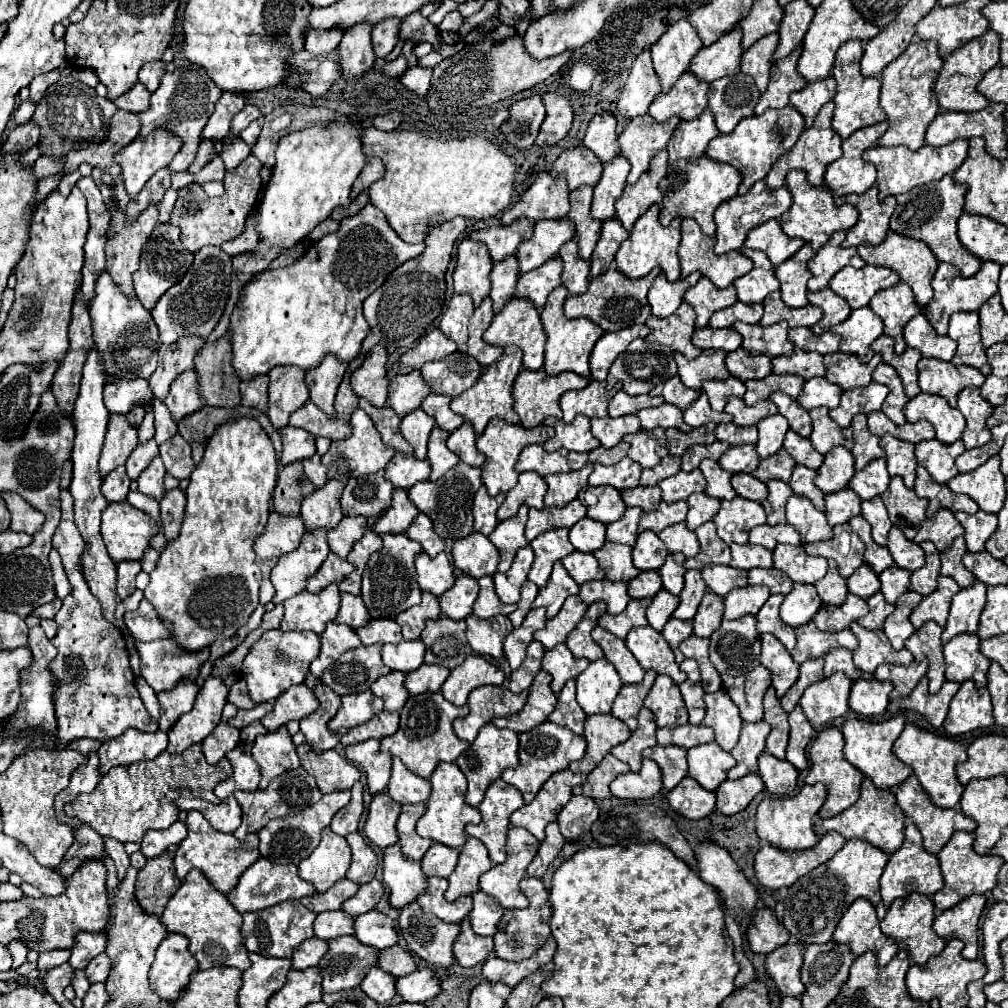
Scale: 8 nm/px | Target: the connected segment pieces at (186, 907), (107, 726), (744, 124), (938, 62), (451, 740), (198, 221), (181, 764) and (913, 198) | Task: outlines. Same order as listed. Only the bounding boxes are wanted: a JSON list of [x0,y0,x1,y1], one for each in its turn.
[[160,870,250,970],[50,492,158,744],[706,106,804,194],[876,42,942,150],[382,692,468,778],[170,154,262,252],[64,744,232,842],[890,176,982,278]]

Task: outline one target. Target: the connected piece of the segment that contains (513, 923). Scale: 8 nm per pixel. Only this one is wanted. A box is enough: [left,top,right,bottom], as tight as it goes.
[494,878,552,962]

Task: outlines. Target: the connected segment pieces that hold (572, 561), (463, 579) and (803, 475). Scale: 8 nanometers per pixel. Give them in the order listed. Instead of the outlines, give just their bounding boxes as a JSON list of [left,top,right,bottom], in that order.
[[562,550,606,582],[438,574,478,620],[790,466,824,510]]

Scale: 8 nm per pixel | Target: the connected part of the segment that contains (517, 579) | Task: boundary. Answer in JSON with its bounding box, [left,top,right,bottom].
[494,546,534,604]

